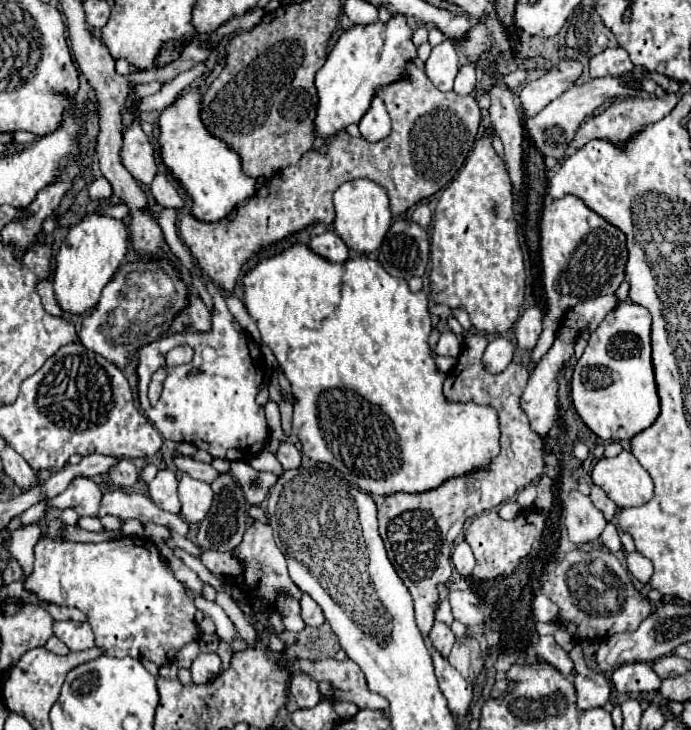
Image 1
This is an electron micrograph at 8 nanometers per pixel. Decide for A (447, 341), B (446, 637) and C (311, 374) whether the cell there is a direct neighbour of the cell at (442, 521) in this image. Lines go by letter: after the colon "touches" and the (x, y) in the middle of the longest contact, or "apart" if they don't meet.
A: touches (461, 348)
B: touches (432, 641)
C: touches (471, 470)

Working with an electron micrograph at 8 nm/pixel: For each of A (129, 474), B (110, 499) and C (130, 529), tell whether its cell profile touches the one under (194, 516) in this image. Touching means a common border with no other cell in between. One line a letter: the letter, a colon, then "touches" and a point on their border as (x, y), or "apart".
A: apart
B: touches (185, 520)
C: apart

